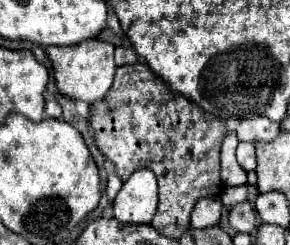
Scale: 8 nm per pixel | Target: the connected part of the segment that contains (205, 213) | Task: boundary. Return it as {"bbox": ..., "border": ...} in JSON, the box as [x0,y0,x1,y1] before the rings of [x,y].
{"bbox":[190,199,224,229],"border":[[[200,199],[200,203],[196,203],[196,207],[192,211],[190,227],[192,229],[204,229],[204,227],[218,225],[222,209],[224,209],[224,205],[220,199]]]}

